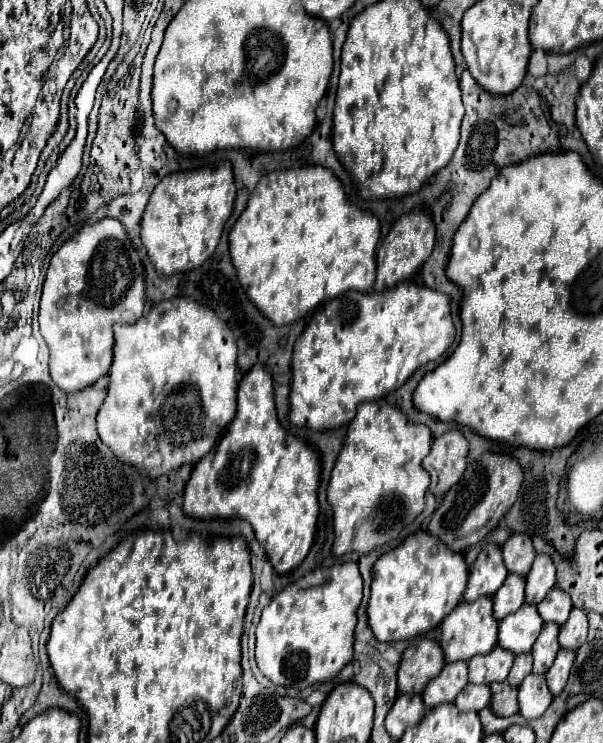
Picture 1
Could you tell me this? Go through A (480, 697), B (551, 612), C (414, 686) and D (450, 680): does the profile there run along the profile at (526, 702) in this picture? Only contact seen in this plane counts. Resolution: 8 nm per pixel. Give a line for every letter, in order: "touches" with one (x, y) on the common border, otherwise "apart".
A: apart
B: apart
C: apart
D: apart

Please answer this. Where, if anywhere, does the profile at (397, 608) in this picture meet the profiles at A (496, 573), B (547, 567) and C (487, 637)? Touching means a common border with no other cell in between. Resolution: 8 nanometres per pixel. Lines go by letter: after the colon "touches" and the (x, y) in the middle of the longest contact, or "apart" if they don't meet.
A: touches (467, 584)
B: apart
C: touches (449, 613)

